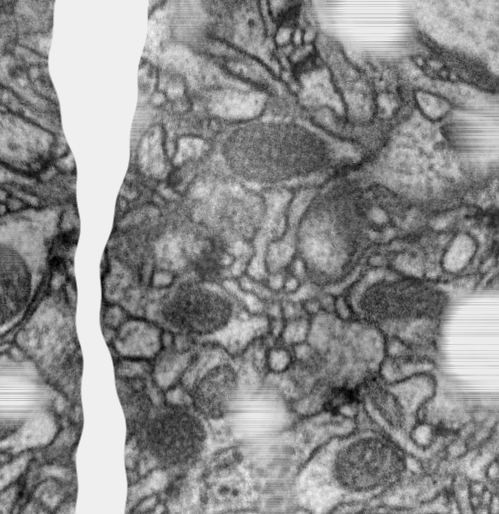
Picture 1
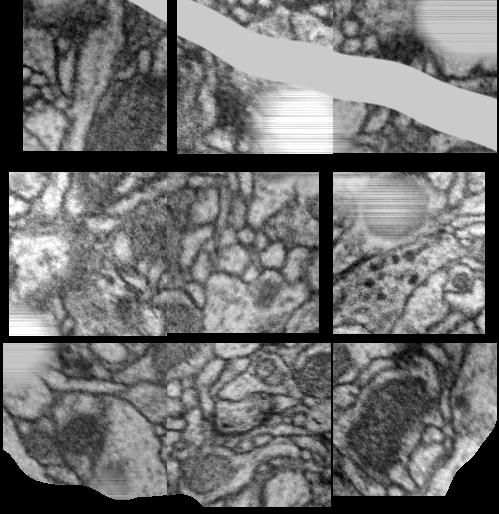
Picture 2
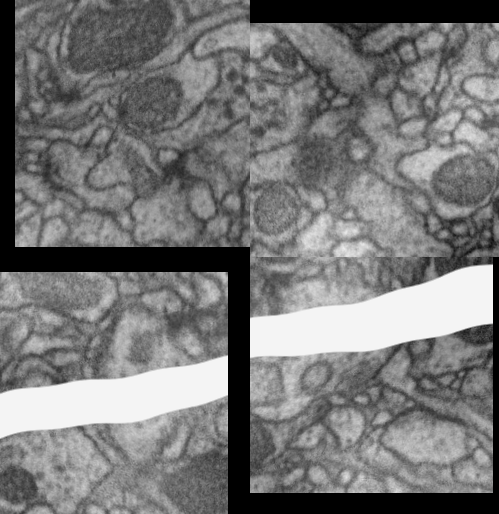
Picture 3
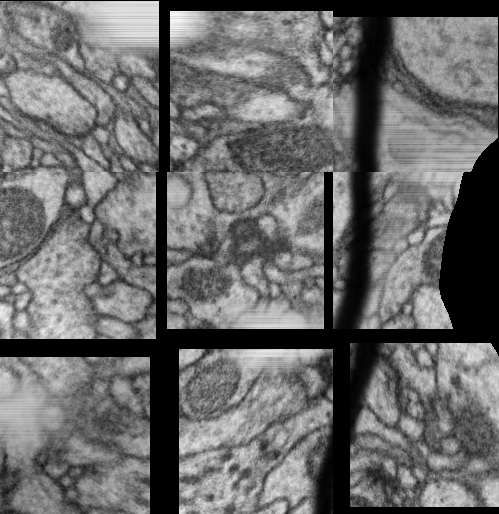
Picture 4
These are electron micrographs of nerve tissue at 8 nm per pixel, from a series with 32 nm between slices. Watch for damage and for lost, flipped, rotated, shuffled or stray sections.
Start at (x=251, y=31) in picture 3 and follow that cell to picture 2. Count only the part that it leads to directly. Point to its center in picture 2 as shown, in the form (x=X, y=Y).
(x=471, y=302)

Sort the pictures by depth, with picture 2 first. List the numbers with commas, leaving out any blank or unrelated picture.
2, 1, 3, 4

